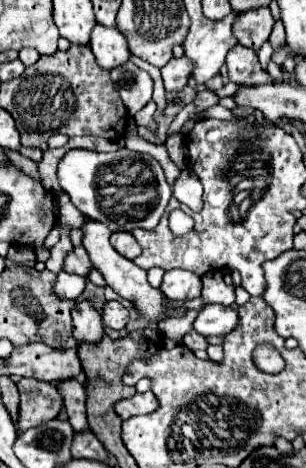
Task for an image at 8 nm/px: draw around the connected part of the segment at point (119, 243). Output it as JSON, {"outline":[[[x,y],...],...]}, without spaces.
{"outline":[[[116,231],[116,233],[112,233],[110,243],[112,243],[112,247],[114,247],[122,257],[126,257],[126,259],[130,259],[130,261],[136,259],[136,257],[142,253],[142,249],[140,249],[140,245],[136,243],[134,235],[128,233],[128,231]]]}

